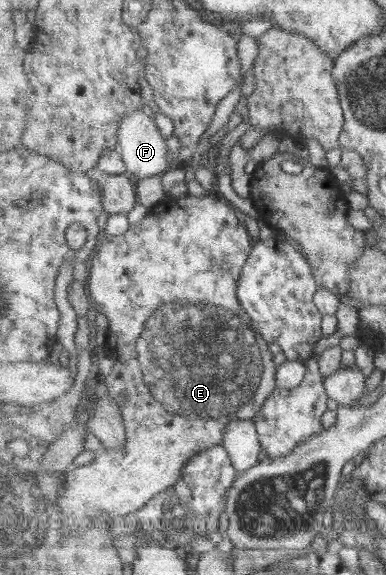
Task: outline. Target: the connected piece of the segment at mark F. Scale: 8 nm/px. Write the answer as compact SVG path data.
M142 109L124 115L124 119L120 123L118 138L118 149L123 162L127 166L128 173L134 178L141 180L152 177L159 178L168 168L173 167L172 163L166 162L166 153L168 152L166 140L162 138L154 119L152 120Z

